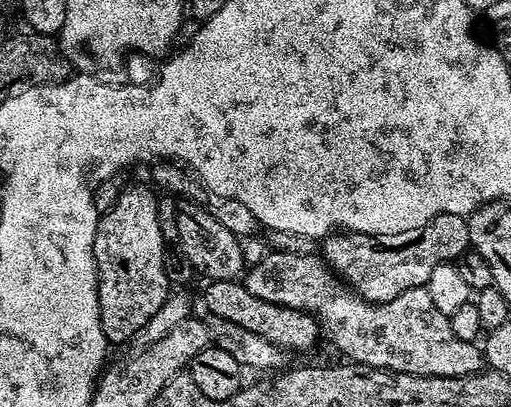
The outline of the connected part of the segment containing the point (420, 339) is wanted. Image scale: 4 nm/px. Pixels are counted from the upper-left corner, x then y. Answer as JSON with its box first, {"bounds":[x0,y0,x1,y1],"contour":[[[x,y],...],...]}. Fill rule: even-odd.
{"bounds":[241,249,485,376],"contour":[[[272,249],[260,262],[253,261],[246,267],[241,284],[253,296],[269,300],[269,304],[281,304],[294,310],[302,310],[317,319],[322,333],[331,337],[331,342],[344,354],[344,359],[373,370],[392,370],[398,374],[417,376],[469,376],[478,374],[485,366],[485,354],[478,345],[461,340],[453,332],[451,319],[433,304],[426,286],[414,286],[401,292],[388,302],[366,302],[352,287],[344,284],[334,270],[323,261],[318,253],[297,256],[296,253]]]}

